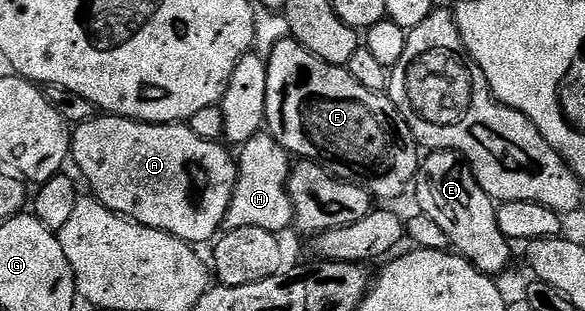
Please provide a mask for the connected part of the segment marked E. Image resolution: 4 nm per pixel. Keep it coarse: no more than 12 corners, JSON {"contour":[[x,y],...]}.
{"contour":[[455,151],[418,164],[417,210],[484,274],[510,263],[498,209]]}

